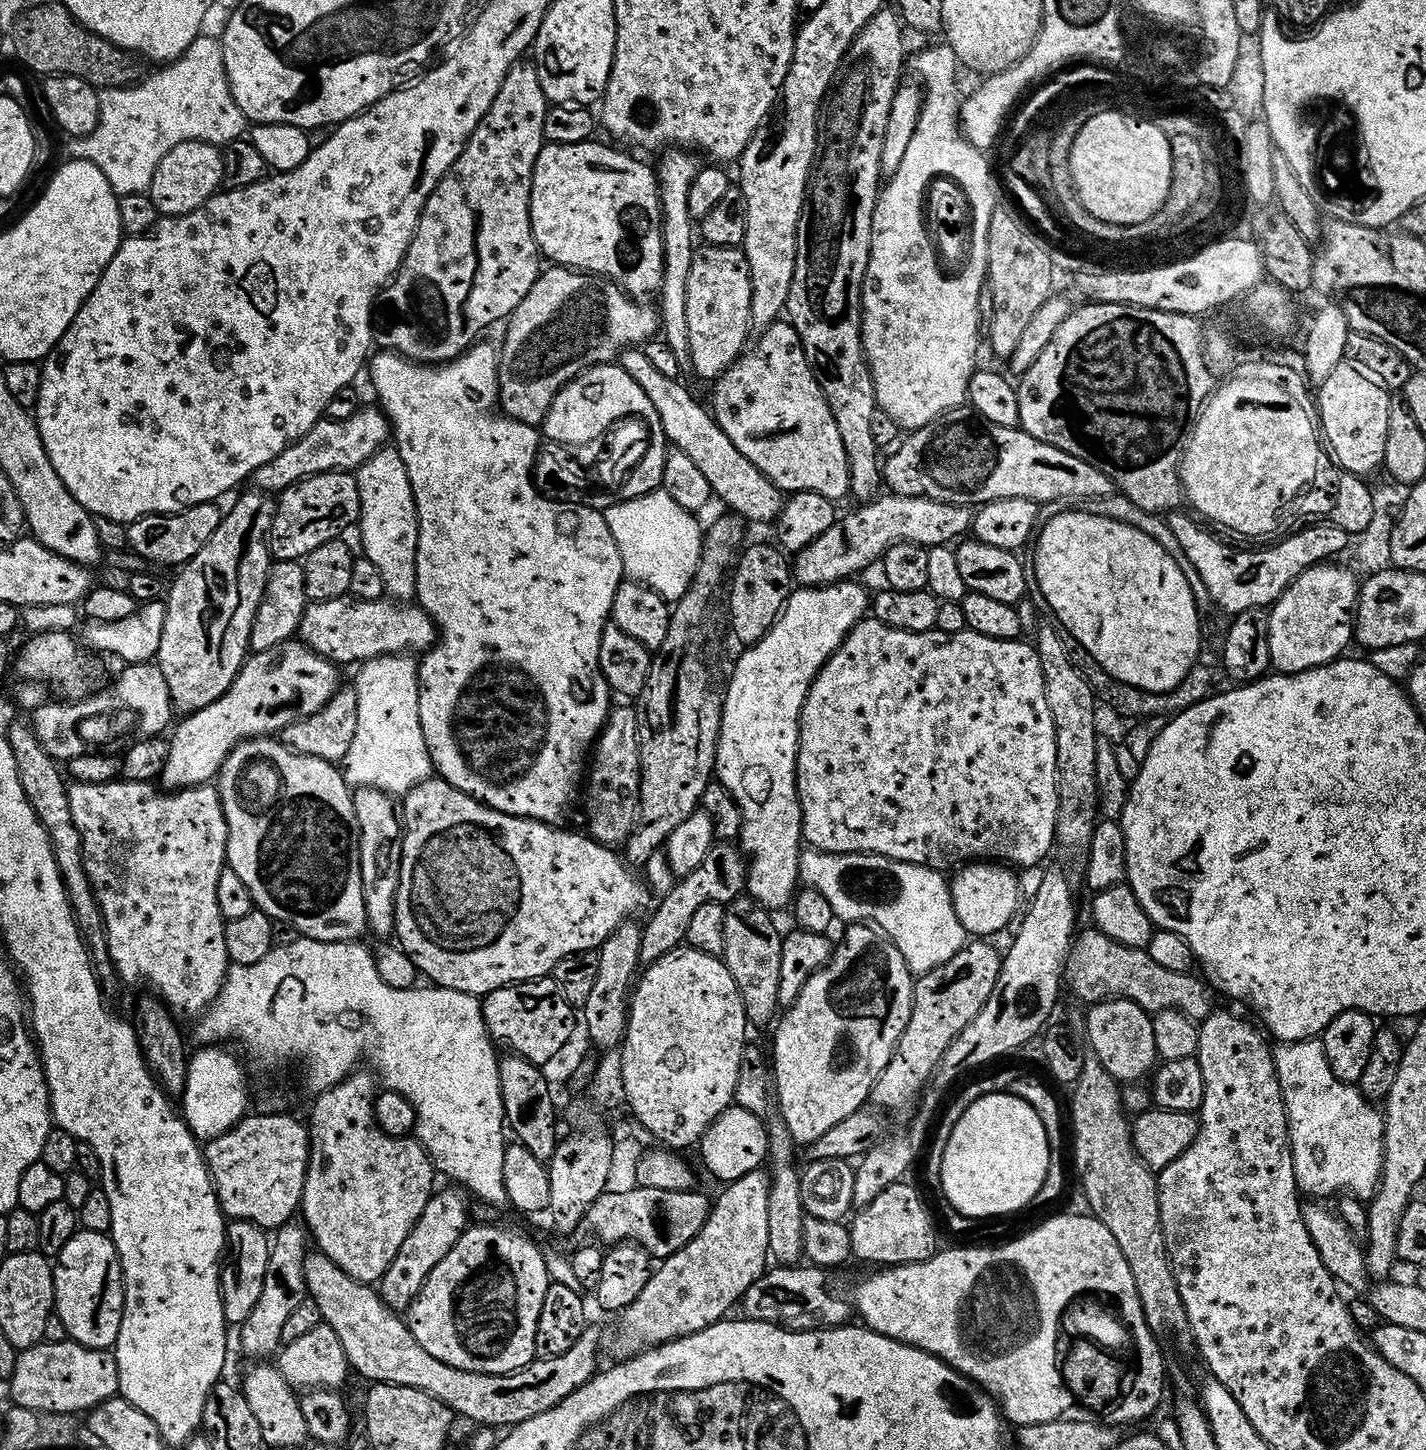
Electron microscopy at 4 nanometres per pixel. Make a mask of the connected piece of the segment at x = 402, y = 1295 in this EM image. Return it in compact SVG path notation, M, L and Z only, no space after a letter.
M456 1196L446 1197L444 1204L440 1198L432 1200L425 1210L424 1216L406 1238L404 1251L398 1254L398 1258L394 1258L387 1274L382 1278L382 1285L384 1284L382 1295L389 1308L393 1310L411 1309L412 1303L416 1301L424 1284L430 1278L430 1274L438 1266L438 1262L442 1262L442 1258L446 1258L446 1254L450 1254L450 1250L454 1246L458 1246L458 1242L468 1231L470 1221L468 1221L467 1214L464 1213L467 1208L467 1202L459 1200Z

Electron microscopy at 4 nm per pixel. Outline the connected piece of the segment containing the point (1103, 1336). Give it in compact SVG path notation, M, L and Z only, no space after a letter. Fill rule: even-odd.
M1090 1290L1090 1296L1084 1294L1084 1300L1090 1298L1090 1308L1096 1310L1096 1316L1090 1316L1086 1322L1084 1336L1078 1338L1060 1338L1055 1345L1064 1350L1061 1355L1060 1373L1064 1383L1081 1404L1083 1409L1098 1414L1109 1411L1120 1401L1125 1393L1125 1386L1133 1379L1135 1367L1135 1345L1131 1333L1121 1321L1101 1304L1100 1297Z

